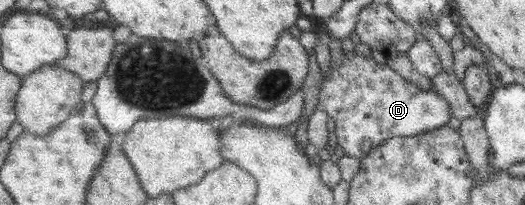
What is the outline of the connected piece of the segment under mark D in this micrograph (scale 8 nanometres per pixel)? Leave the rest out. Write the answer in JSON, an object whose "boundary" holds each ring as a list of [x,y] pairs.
{"boundary":[[[355,51],[344,52],[341,65],[332,67],[329,75],[323,77],[316,110],[335,118],[337,143],[345,155],[358,159],[388,138],[435,130],[445,126],[451,118],[449,103],[441,95],[433,90],[421,90],[388,64],[381,65]]]}

